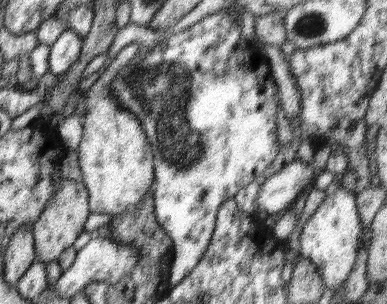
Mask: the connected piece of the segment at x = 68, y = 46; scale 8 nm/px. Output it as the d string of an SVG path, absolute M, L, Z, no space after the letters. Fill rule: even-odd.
M66 30L50 46L49 71L54 75L64 74L78 59L83 46L83 37L72 30Z

